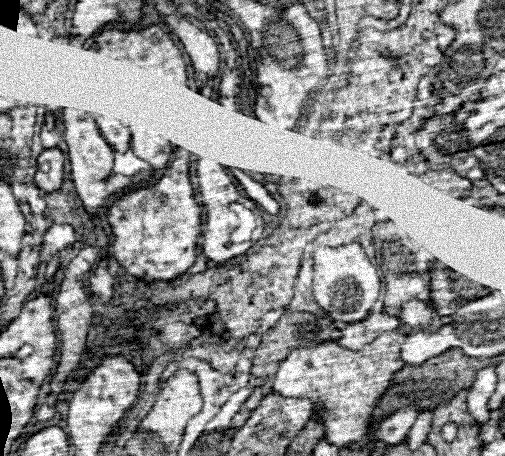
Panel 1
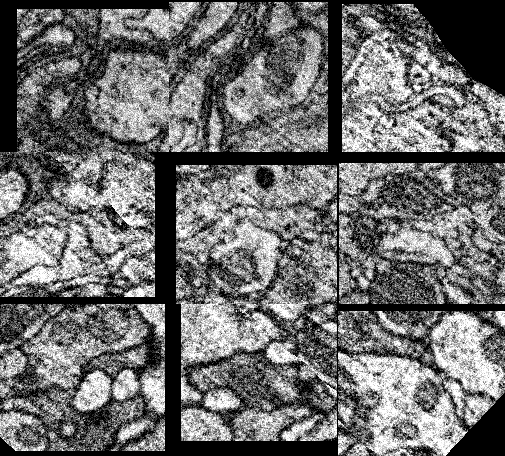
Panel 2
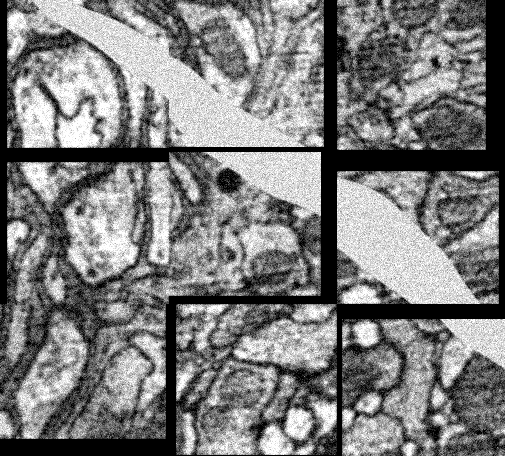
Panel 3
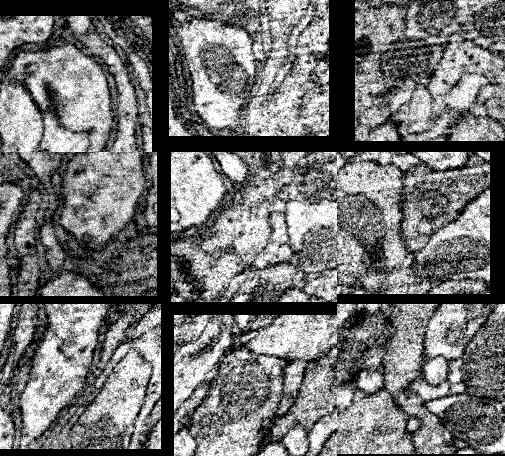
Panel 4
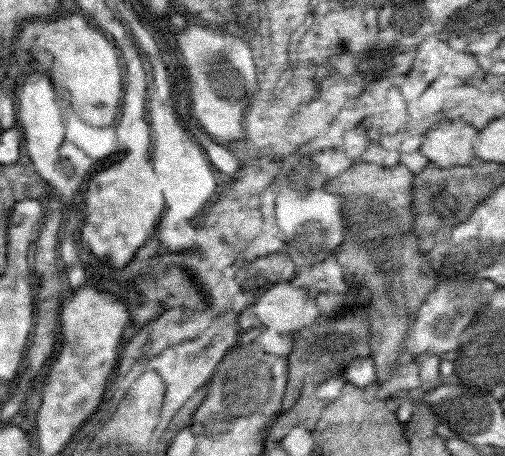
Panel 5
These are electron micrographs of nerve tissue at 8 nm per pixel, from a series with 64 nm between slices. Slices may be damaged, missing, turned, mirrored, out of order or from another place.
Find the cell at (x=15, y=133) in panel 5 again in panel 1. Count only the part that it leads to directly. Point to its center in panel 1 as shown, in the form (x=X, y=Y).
(x=50, y=172)

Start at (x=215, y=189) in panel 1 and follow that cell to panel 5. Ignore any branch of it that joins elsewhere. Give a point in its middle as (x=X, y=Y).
(x=182, y=185)

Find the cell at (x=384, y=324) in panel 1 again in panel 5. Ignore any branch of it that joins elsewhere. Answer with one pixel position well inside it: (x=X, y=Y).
(x=328, y=277)

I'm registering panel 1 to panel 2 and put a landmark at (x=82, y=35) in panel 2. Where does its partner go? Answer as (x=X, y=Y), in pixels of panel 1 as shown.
(x=76, y=220)

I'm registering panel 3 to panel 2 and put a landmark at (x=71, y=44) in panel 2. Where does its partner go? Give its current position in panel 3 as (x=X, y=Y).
(x=26, y=230)

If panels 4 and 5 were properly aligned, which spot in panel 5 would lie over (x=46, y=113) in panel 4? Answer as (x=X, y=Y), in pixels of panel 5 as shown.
(x=72, y=107)

